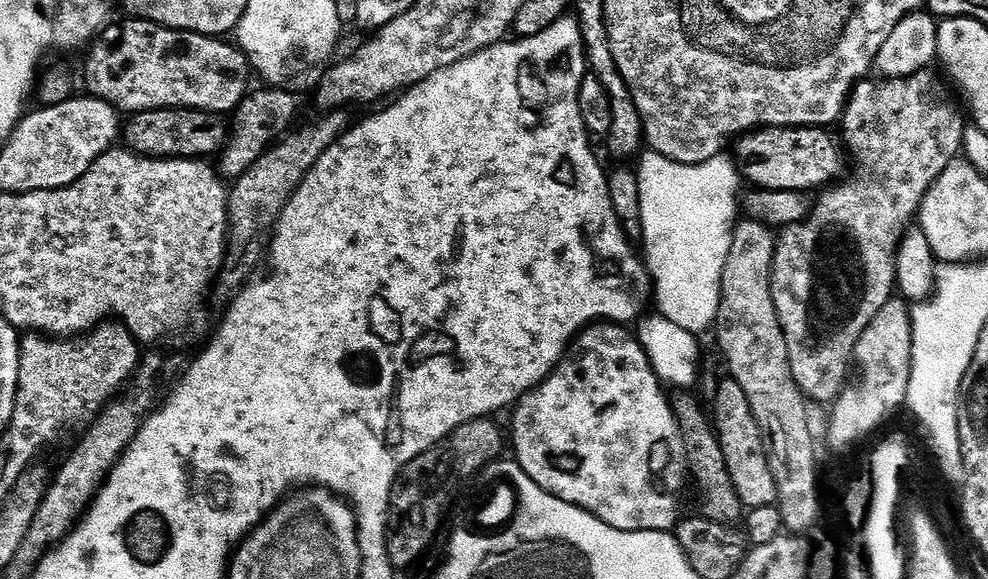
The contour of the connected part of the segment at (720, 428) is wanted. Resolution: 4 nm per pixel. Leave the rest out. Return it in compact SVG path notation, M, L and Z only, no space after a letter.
M724 378L724 381L717 386L716 393L712 396L710 419L713 428L716 429L722 454L725 456L729 480L743 507L748 510L773 507L777 503L777 492L764 453L764 440L750 410L750 402L746 402L746 394L742 394L742 386L738 386L736 380Z

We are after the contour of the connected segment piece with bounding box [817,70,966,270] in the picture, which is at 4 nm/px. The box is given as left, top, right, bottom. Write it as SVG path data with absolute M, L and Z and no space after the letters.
M932 70L899 78L868 79L861 79L853 88L842 113L844 144L857 164L856 173L845 184L837 183L825 191L829 192L818 204L817 219L823 225L837 224L852 232L855 246L864 247L864 257L869 256L878 270L884 266L885 258L896 255L900 241L909 231L911 224L908 223L917 219L920 203L924 201L930 186L934 186L942 170L946 170L946 166L961 155L966 120L960 117L961 105L956 105L948 93L949 85L943 79L940 81Z

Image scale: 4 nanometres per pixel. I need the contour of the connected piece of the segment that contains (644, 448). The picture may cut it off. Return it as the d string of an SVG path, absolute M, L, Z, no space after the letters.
M596 322L584 329L576 339L568 346L568 351L559 364L552 369L552 373L541 384L536 385L532 391L521 396L515 405L516 413L512 416L512 436L510 432L510 448L516 451L515 463L521 470L542 490L546 490L552 496L557 496L562 502L578 506L586 510L590 515L596 516L602 522L606 522L611 528L626 530L627 532L672 532L678 523L676 516L676 504L664 493L664 484L660 479L664 471L672 464L672 440L677 439L676 420L672 414L669 397L660 393L662 381L656 375L651 362L647 358L643 347L627 327L611 322Z

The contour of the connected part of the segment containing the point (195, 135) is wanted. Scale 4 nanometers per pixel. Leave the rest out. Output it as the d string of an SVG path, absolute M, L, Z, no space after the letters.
M155 108L129 115L122 136L128 139L127 147L138 156L150 156L153 160L195 160L215 157L226 143L226 120L215 112L203 112L197 108Z

